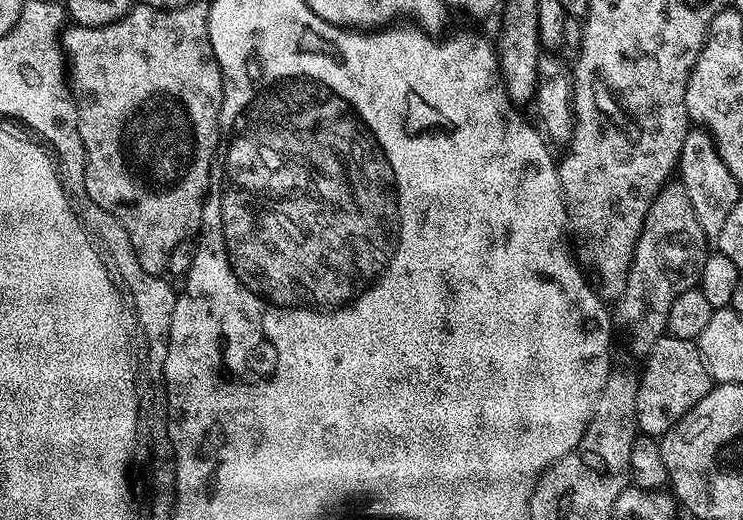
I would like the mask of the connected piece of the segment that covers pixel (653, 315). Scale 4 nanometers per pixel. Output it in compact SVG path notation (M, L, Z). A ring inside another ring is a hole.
M673 178L662 186L654 202L650 202L650 210L646 210L646 222L630 262L626 290L618 301L619 323L621 320L632 331L632 344L640 354L647 354L656 339L667 333L670 306L674 306L678 294L686 294L686 290L699 285L702 266L709 255L710 240L698 226L686 186Z

